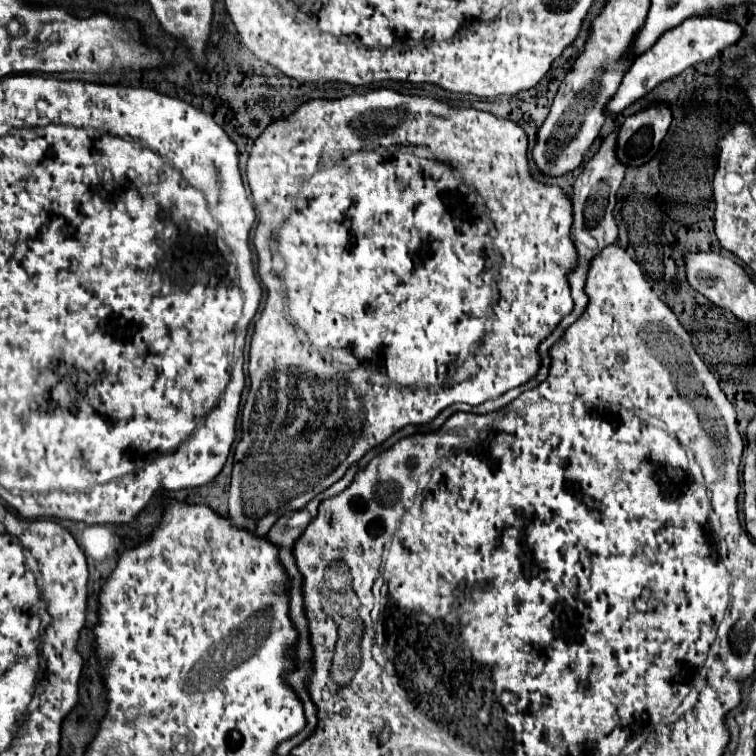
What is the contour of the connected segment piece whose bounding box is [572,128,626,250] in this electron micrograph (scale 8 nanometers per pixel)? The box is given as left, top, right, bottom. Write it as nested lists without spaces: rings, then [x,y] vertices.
[[[618,128],[604,138],[600,150],[596,152],[596,156],[592,156],[588,160],[588,164],[576,178],[574,190],[572,190],[574,220],[576,220],[574,228],[584,228],[590,236],[594,236],[598,242],[598,250],[604,250],[606,246],[612,246],[618,240],[618,224],[616,224],[612,212],[614,212],[614,204],[616,204],[616,190],[620,188],[620,184],[624,180],[626,168],[616,158],[616,134],[618,134]]]

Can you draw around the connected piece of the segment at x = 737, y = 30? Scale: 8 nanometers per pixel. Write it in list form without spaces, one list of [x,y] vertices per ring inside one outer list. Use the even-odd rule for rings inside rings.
[[[690,18],[690,20],[682,22],[680,26],[664,32],[660,36],[660,40],[650,50],[646,50],[644,54],[640,54],[632,62],[630,70],[622,78],[622,84],[620,84],[616,96],[608,104],[608,114],[622,112],[636,98],[642,98],[644,94],[648,94],[660,82],[670,80],[670,78],[678,76],[680,72],[684,72],[684,70],[688,70],[688,68],[692,68],[692,66],[696,66],[700,62],[712,60],[724,48],[736,44],[742,38],[742,34],[744,34],[744,28],[738,22],[722,20],[722,18]]]

